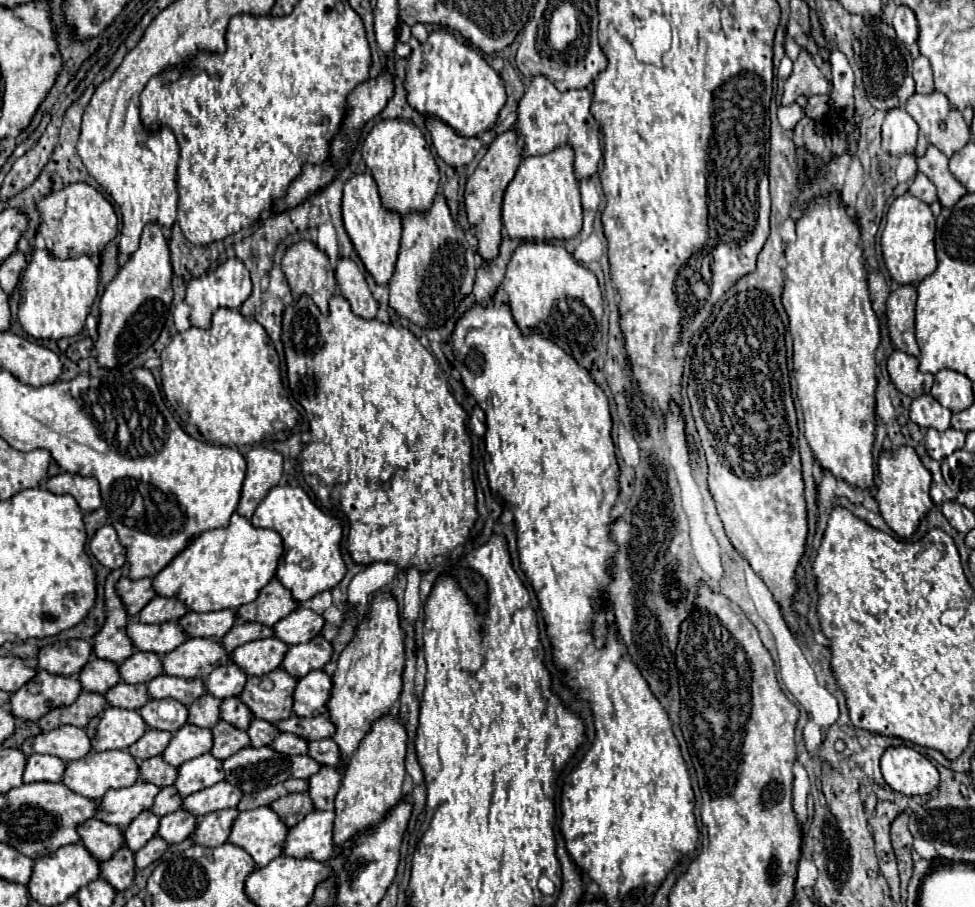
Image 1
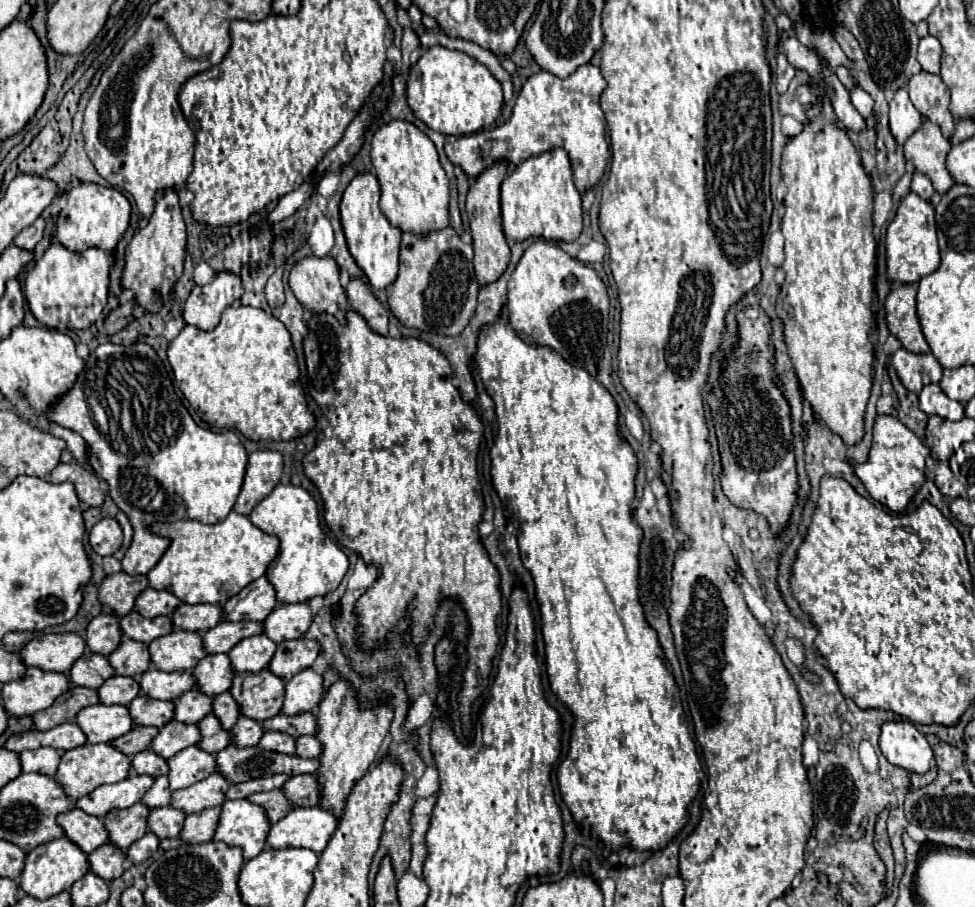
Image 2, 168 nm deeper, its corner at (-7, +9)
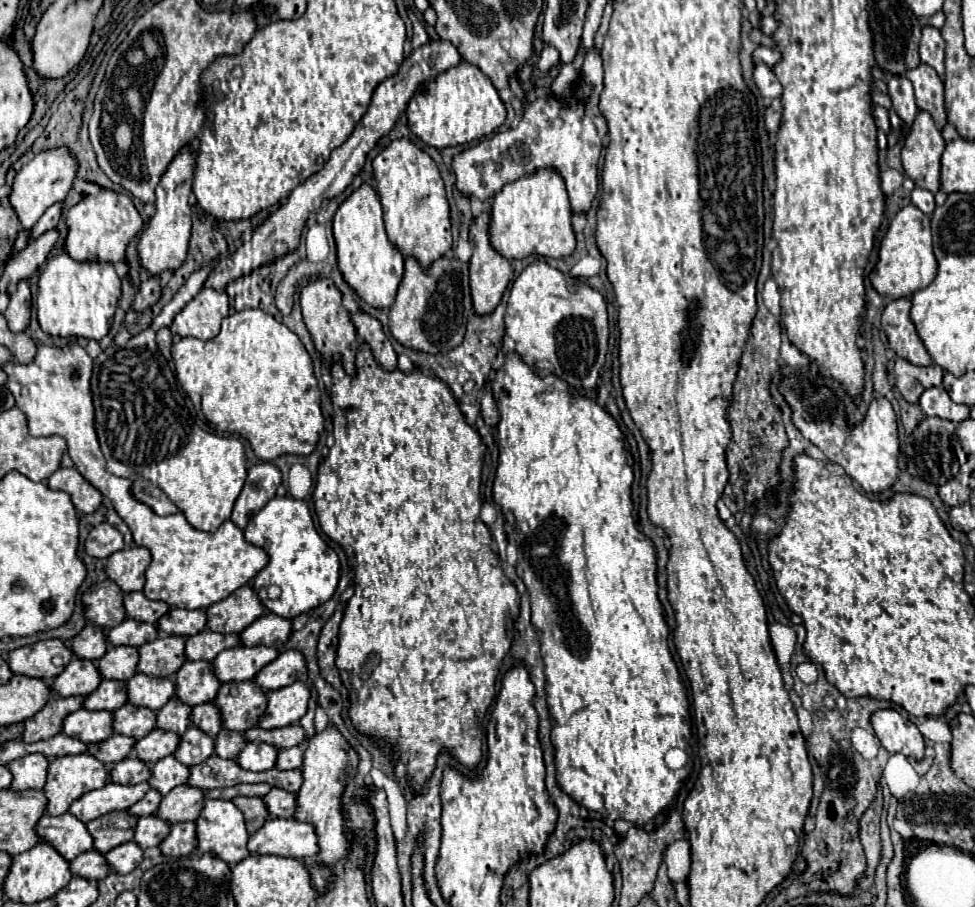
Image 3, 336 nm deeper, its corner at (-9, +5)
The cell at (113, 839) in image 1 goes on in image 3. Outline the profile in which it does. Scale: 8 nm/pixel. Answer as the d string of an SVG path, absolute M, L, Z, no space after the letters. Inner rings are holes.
M71 813L59 817L43 815L37 823L37 833L41 833L41 839L53 845L67 861L93 849L93 837L87 825Z

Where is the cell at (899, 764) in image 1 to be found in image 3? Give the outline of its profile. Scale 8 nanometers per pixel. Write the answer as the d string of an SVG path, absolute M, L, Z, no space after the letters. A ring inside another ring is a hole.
M883 709L873 713L871 725L881 745L889 753L901 753L915 761L921 761L925 757L925 741L919 729L897 711Z

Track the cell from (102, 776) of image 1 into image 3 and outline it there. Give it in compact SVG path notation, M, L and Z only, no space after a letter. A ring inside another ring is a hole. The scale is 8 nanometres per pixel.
M81 753L81 755L63 755L63 757L55 757L49 763L49 777L47 777L47 785L45 785L45 795L49 797L49 805L47 805L47 813L49 815L63 815L69 811L71 803L75 799L79 799L83 793L93 791L103 787L105 783L109 783L109 769L105 763L101 763L99 759L95 759L91 753Z

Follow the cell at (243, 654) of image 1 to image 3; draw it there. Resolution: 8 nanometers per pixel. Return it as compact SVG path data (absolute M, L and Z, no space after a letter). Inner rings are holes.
M237 645L233 649L221 651L213 665L215 673L221 683L229 681L249 681L253 679L267 663L271 663L279 651L275 647L265 647L265 645L255 645L255 647L245 647Z

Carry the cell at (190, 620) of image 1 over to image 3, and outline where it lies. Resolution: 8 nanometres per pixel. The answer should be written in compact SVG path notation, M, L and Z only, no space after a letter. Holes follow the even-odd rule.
M171 609L161 621L157 621L157 627L161 633L167 635L181 635L191 637L201 633L207 627L207 615L205 611L189 611L189 609Z

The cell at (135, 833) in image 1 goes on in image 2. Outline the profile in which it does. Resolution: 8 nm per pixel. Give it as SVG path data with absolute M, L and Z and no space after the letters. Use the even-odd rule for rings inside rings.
M135 803L129 809L113 809L103 817L103 825L111 837L111 845L119 849L127 849L139 837L147 833L147 815L149 807L143 803Z

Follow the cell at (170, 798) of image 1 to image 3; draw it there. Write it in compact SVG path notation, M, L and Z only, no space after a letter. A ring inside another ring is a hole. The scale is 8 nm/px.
M149 789L149 791L147 791L147 795L145 795L141 801L137 801L137 803L129 809L129 813L133 813L135 817L155 815L155 813L157 813L157 809L159 809L161 799L163 799L163 795L161 795L157 789Z

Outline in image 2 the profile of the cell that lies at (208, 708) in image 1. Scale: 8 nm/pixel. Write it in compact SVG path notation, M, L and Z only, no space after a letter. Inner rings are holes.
M189 689L179 699L175 699L175 721L181 723L199 723L205 715L211 713L211 697L199 689Z

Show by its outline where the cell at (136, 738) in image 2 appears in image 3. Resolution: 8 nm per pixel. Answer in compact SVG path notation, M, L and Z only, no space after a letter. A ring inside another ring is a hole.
M113 733L113 737L109 741L89 745L89 753L93 753L93 757L97 757L99 761L105 761L105 765L111 765L111 763L123 761L133 751L135 743L137 743L135 737Z

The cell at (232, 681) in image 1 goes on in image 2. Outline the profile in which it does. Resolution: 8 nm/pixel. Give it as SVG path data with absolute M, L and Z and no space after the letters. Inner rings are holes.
M207 655L195 669L191 669L191 675L195 677L195 687L209 695L221 695L229 691L235 671L231 669L231 661L227 655Z

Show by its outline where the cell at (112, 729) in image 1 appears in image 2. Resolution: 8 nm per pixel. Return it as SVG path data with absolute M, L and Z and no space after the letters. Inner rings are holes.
M89 705L75 717L89 743L111 743L133 727L133 719L125 705Z

